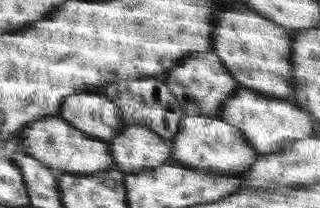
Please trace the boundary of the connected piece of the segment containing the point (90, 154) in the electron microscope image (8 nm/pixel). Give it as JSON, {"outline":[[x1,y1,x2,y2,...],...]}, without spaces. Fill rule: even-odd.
{"outline":[[45,117,27,124,21,133,23,137,19,143,19,150,45,163,58,174,85,175,114,168,112,150,105,140,95,139,82,133,62,117]]}

